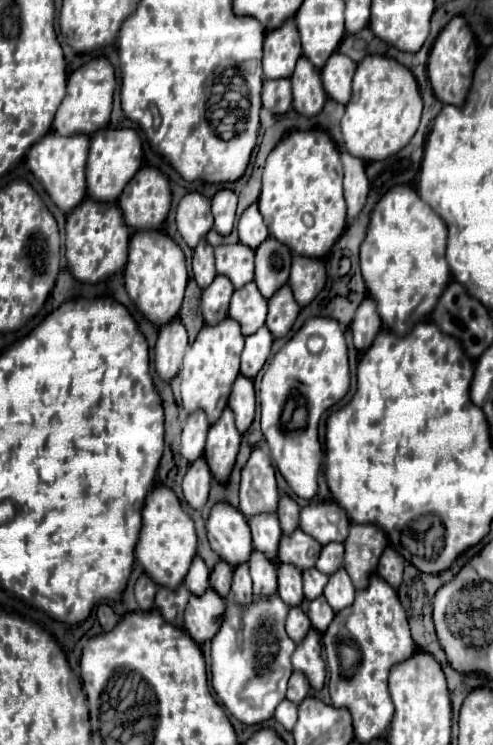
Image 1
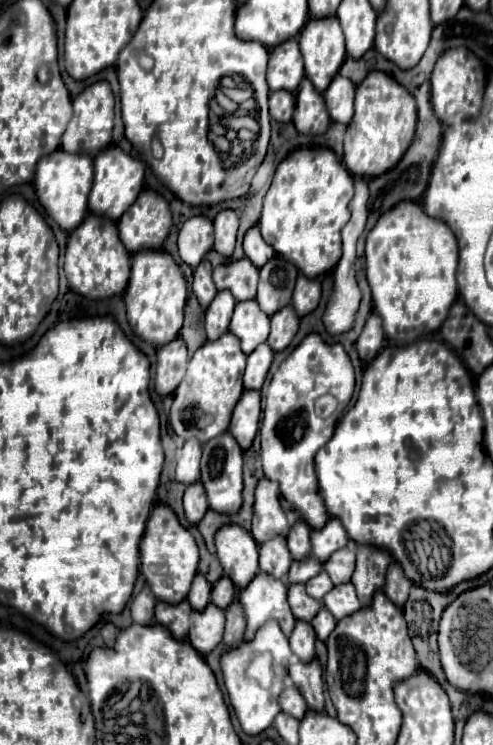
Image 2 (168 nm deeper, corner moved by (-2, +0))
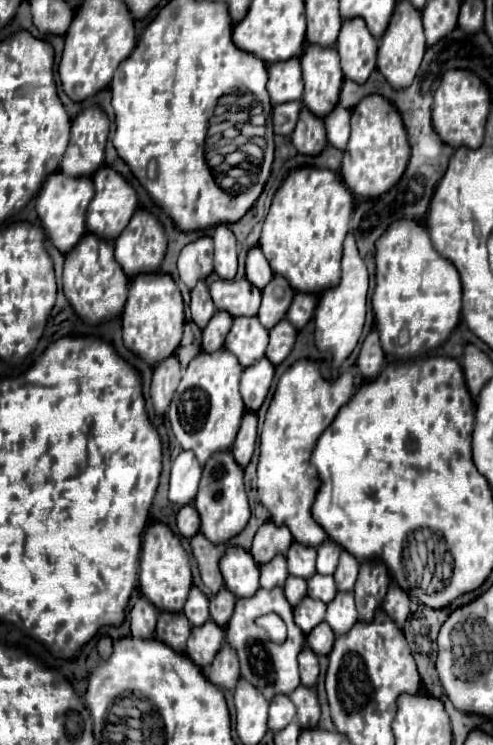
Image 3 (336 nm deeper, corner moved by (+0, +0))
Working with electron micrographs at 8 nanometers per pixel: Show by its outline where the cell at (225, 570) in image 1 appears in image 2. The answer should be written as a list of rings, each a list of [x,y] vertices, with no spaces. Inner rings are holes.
[[[221,577],[221,579],[213,585],[213,591],[211,591],[211,603],[215,603],[215,605],[221,607],[221,609],[225,609],[225,607],[233,601],[235,593],[237,593],[237,589],[235,589],[233,581],[231,581],[229,577]]]

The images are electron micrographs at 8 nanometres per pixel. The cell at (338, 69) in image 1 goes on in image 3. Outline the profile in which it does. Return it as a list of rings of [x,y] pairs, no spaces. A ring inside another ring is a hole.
[[[337,105],[327,117],[325,117],[325,129],[327,129],[327,141],[339,151],[345,151],[347,139],[349,139],[349,117],[351,113]]]

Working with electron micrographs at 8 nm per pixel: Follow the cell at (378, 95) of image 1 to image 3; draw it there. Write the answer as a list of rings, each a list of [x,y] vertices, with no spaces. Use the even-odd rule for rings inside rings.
[[[381,95],[365,97],[351,117],[351,137],[343,153],[341,177],[357,199],[373,199],[387,193],[405,173],[409,161],[409,141],[397,109]]]

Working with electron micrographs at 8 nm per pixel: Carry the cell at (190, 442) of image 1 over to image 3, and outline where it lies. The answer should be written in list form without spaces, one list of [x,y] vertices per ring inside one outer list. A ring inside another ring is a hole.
[[[181,451],[171,465],[169,501],[175,505],[189,505],[195,501],[201,479],[201,465],[191,451]]]

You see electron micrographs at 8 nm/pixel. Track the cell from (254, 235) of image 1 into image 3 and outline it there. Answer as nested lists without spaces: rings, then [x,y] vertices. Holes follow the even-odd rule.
[[[253,247],[247,255],[247,281],[261,291],[261,289],[265,289],[265,285],[271,279],[273,279],[273,271],[271,271],[265,255],[261,253],[259,247]]]

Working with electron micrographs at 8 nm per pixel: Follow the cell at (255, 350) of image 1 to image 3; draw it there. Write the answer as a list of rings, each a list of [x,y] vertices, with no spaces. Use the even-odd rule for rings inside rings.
[[[261,359],[257,361],[253,367],[243,371],[241,377],[241,395],[243,395],[243,403],[247,411],[259,411],[259,407],[263,405],[271,383],[273,383],[273,365],[269,359]]]

